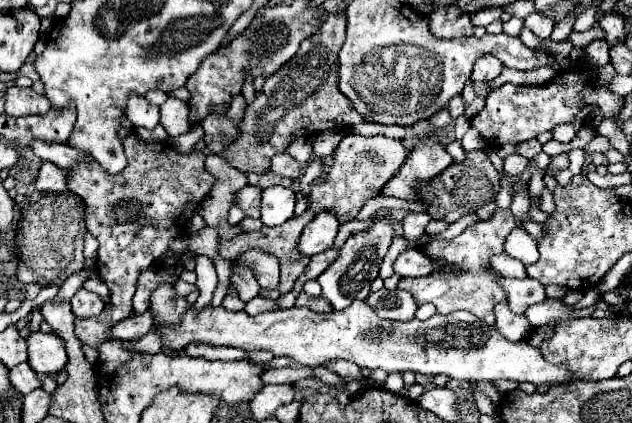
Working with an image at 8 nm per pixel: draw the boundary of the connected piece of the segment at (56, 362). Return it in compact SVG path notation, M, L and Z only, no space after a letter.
M34 332L26 338L28 342L28 364L36 372L56 374L64 368L68 356L60 336L52 332Z

